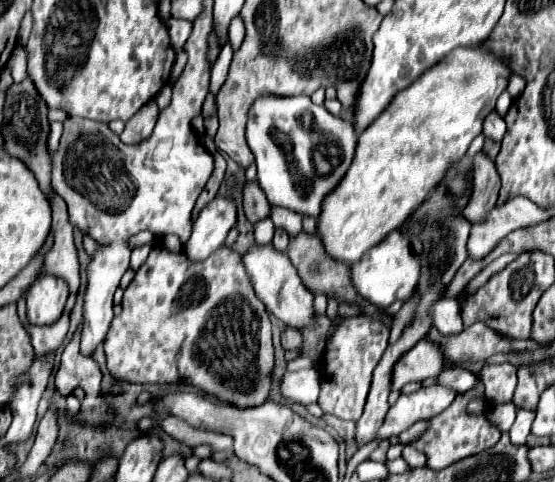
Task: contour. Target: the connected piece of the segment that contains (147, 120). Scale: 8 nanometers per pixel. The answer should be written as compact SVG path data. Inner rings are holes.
M149 101L149 105L143 105L141 113L137 113L137 117L131 117L131 121L125 123L125 131L119 135L121 141L127 145L141 143L153 131L157 123L157 115L159 115L159 107L155 101Z

